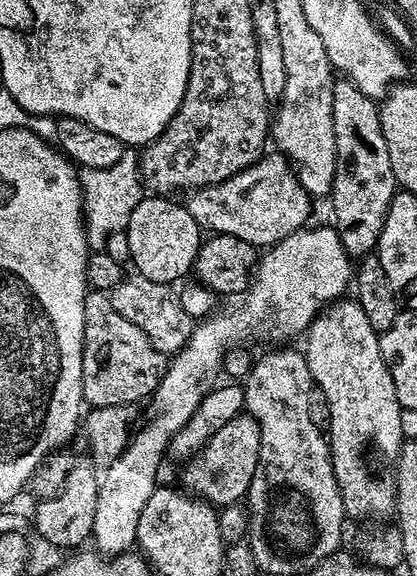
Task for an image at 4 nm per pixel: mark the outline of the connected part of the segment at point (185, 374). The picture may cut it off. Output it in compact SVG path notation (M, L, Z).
M324 225L312 228L299 229L277 245L265 248L243 294L244 302L229 313L220 313L201 325L199 322L184 348L169 360L168 370L150 398L152 413L156 417L150 418L144 426L141 424L133 432L123 457L103 470L91 535L101 554L115 555L136 545L138 515L142 515L146 499L150 499L158 487L156 476L160 473L164 453L166 457L174 434L186 427L204 396L221 380L220 368L228 349L242 344L247 337L258 336L260 329L276 329L280 337L303 334L321 309L341 300L347 289L349 292L354 281L353 258L348 256L346 247L342 247L342 239L335 228L328 226L327 229Z

